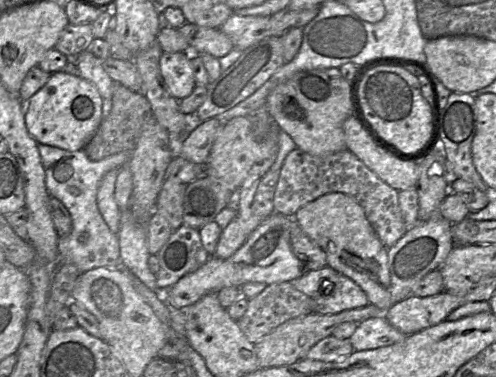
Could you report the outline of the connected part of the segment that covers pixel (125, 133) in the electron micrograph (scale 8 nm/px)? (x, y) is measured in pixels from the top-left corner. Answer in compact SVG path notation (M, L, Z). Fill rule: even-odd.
M115 84L111 97L110 113L102 119L96 133L84 147L84 152L92 161L100 161L117 153L132 153L136 148L142 128L152 117L150 103L140 92Z

